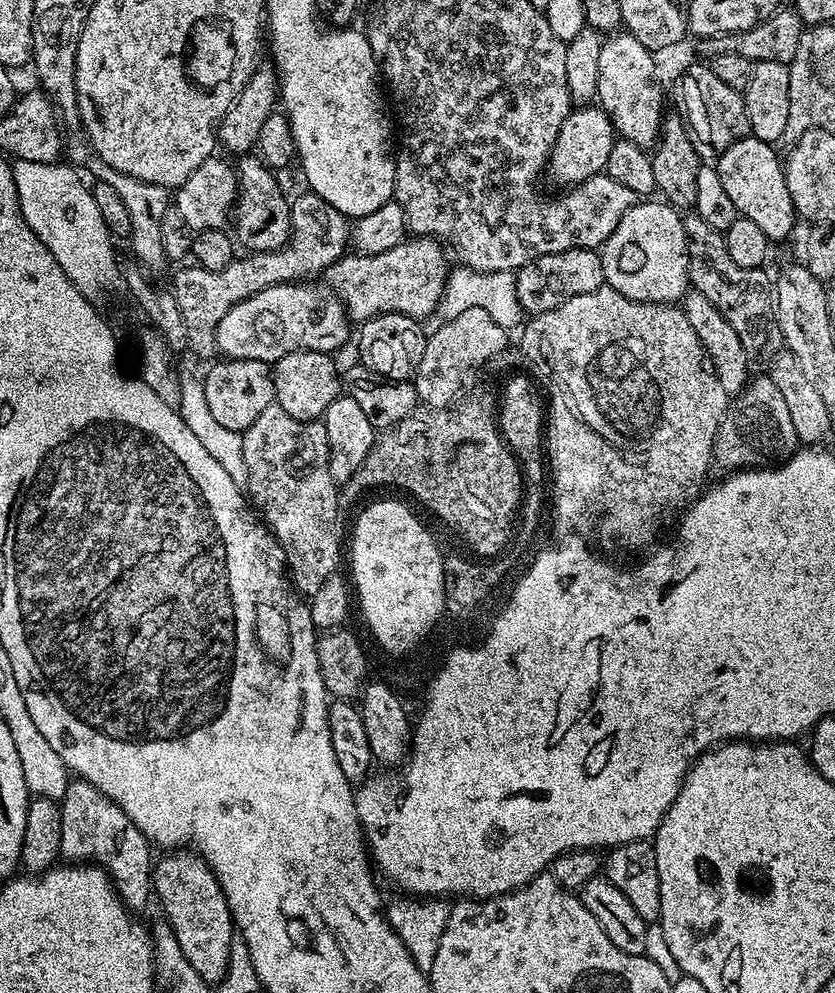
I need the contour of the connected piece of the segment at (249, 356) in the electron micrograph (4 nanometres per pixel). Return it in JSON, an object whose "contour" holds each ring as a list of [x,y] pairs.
{"contour":[[[304,282],[271,284],[230,306],[216,326],[216,352],[230,360],[253,360],[269,366],[295,352],[336,354],[348,340],[348,311],[331,291],[306,285]]]}

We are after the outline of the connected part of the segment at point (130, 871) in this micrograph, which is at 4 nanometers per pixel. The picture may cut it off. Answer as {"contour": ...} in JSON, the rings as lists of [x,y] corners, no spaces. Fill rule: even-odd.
{"contour":[[[79,778],[69,783],[66,794],[58,803],[62,814],[61,857],[68,862],[94,864],[104,869],[112,879],[112,885],[125,908],[137,910],[136,908],[146,907],[148,896],[150,900],[153,895],[154,848],[142,830],[138,830],[128,815],[114,801],[106,798],[106,794],[102,794],[102,790]]]}

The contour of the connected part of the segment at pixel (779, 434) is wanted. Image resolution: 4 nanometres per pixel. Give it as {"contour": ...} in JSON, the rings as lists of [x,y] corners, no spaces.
{"contour":[[[766,374],[753,375],[724,409],[722,422],[716,427],[713,457],[724,460],[728,470],[756,470],[765,462],[783,462],[797,451],[794,418],[790,418],[786,398],[782,398],[778,386],[774,386]]]}

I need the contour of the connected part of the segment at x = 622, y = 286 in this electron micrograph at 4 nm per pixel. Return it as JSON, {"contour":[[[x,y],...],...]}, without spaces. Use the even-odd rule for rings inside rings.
{"contour":[[[667,202],[633,204],[618,226],[600,245],[604,282],[631,300],[676,302],[689,291],[688,251],[682,234],[682,216]]]}

